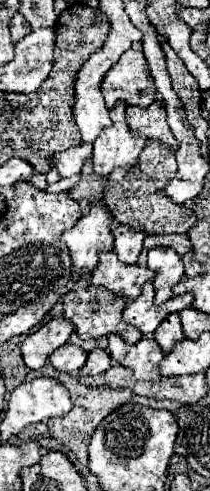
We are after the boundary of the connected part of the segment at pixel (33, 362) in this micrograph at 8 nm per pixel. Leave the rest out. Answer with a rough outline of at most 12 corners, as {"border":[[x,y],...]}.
{"border":[[54,316],[20,346],[24,364],[40,370],[68,342],[74,326]]}

